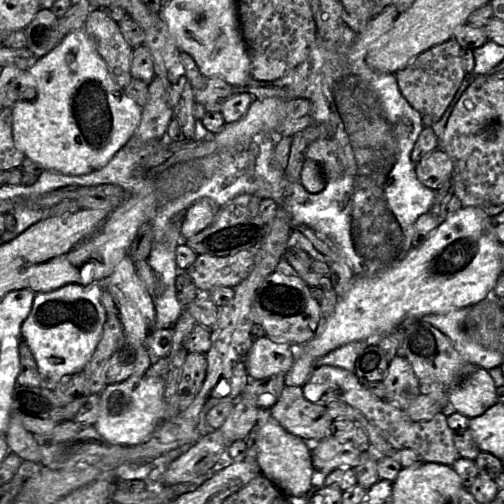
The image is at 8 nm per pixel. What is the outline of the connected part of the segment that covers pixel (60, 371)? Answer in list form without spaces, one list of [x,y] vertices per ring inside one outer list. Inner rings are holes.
[[[70,283],[50,292],[37,293],[31,311],[21,326],[21,339],[29,347],[45,383],[58,384],[65,376],[83,370],[95,353],[107,320],[101,303],[102,285]]]

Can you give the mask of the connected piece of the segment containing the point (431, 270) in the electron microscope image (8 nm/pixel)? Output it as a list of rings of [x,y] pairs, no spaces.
[[[463,207],[441,220],[425,242],[419,247],[412,248],[396,266],[375,276],[354,277],[349,291],[338,300],[333,314],[323,321],[321,334],[315,335],[301,346],[293,346],[297,350],[297,355],[291,370],[286,374],[286,385],[305,386],[310,380],[316,361],[340,346],[354,341],[377,344],[383,335],[391,333],[409,318],[447,314],[489,297],[500,273],[501,244],[493,235],[491,217],[483,209]]]

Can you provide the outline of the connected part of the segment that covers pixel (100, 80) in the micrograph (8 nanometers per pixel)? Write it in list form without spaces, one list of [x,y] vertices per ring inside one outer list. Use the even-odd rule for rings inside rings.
[[[84,27],[68,34],[62,42],[49,54],[39,58],[29,69],[35,80],[36,97],[32,100],[18,100],[12,107],[13,140],[18,150],[27,158],[39,163],[44,170],[50,170],[67,175],[83,175],[104,167],[134,136],[137,126],[142,118],[142,107],[130,98],[113,79],[104,59],[98,53],[94,41],[86,33]]]

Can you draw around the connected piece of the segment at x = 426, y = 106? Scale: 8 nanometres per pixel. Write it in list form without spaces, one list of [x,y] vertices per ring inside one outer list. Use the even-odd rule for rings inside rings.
[[[453,38],[435,45],[419,54],[409,65],[395,73],[401,93],[407,101],[421,114],[429,114],[434,122],[439,120],[457,93],[466,76],[466,70],[461,59],[460,44]]]

